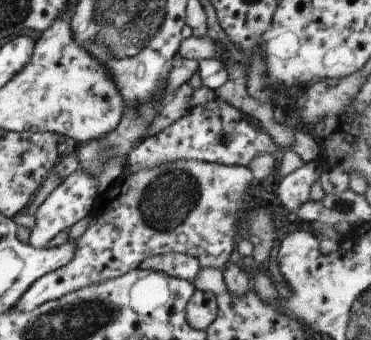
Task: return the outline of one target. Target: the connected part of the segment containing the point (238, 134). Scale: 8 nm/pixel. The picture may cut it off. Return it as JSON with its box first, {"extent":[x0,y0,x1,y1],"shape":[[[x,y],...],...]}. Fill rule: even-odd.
{"extent":[124,99,279,175],"shape":[[[215,99],[208,102],[206,105],[197,105],[191,107],[186,116],[180,118],[177,122],[174,122],[168,128],[164,128],[162,132],[158,132],[155,136],[150,136],[143,141],[140,141],[127,155],[124,162],[124,175],[130,173],[136,173],[138,170],[145,169],[146,167],[152,167],[171,161],[184,161],[184,160],[196,160],[206,163],[217,163],[218,165],[241,165],[248,167],[250,162],[255,157],[263,154],[274,154],[278,150],[279,145],[269,136],[268,132],[262,128],[263,124],[256,122],[254,124],[252,118],[246,116],[244,120],[244,114],[240,110],[237,110],[234,106],[227,104],[221,99]]]}

